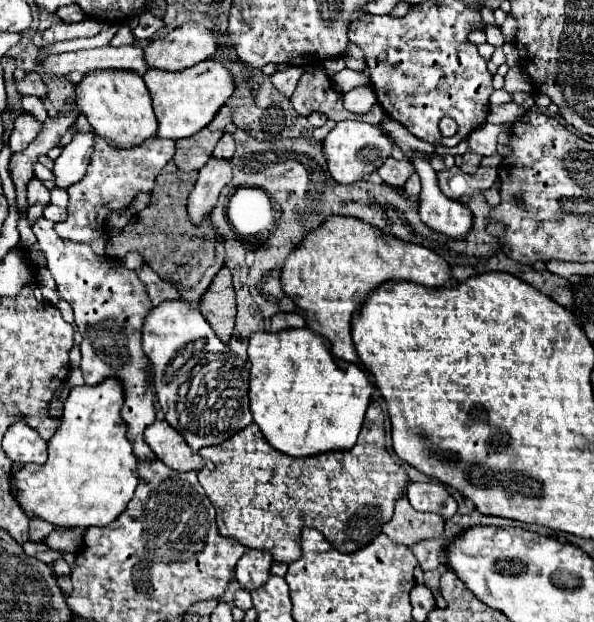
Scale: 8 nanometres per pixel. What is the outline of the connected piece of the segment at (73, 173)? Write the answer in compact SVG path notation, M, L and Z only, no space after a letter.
M78 133L74 139L62 149L60 157L54 161L52 173L54 183L58 189L68 189L70 185L78 183L84 177L90 153L92 153L92 139L96 133Z

